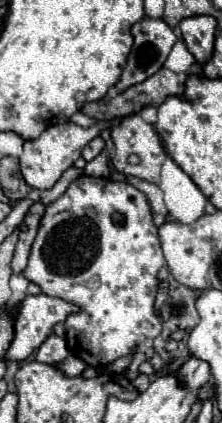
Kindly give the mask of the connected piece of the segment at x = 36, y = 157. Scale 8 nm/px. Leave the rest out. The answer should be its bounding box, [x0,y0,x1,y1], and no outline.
[19,118,119,190]

